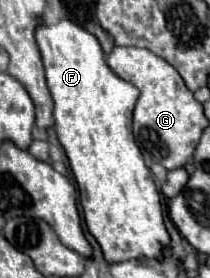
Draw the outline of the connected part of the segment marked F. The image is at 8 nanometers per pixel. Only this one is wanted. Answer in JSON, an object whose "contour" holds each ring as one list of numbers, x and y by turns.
{"contour":[[61,18,57,24,51,26,39,24,35,30,35,40,43,58,47,86,55,102,55,110,53,110,55,130,59,142,67,152,71,170,79,186,87,228,101,244,105,260,123,262,139,256,161,258,161,248,169,244,169,234,165,230,163,214,161,214,161,198,131,132,131,118,133,118,135,102,139,98,139,90,131,82,119,78,107,66,99,40,79,24,71,22,69,18]]}

